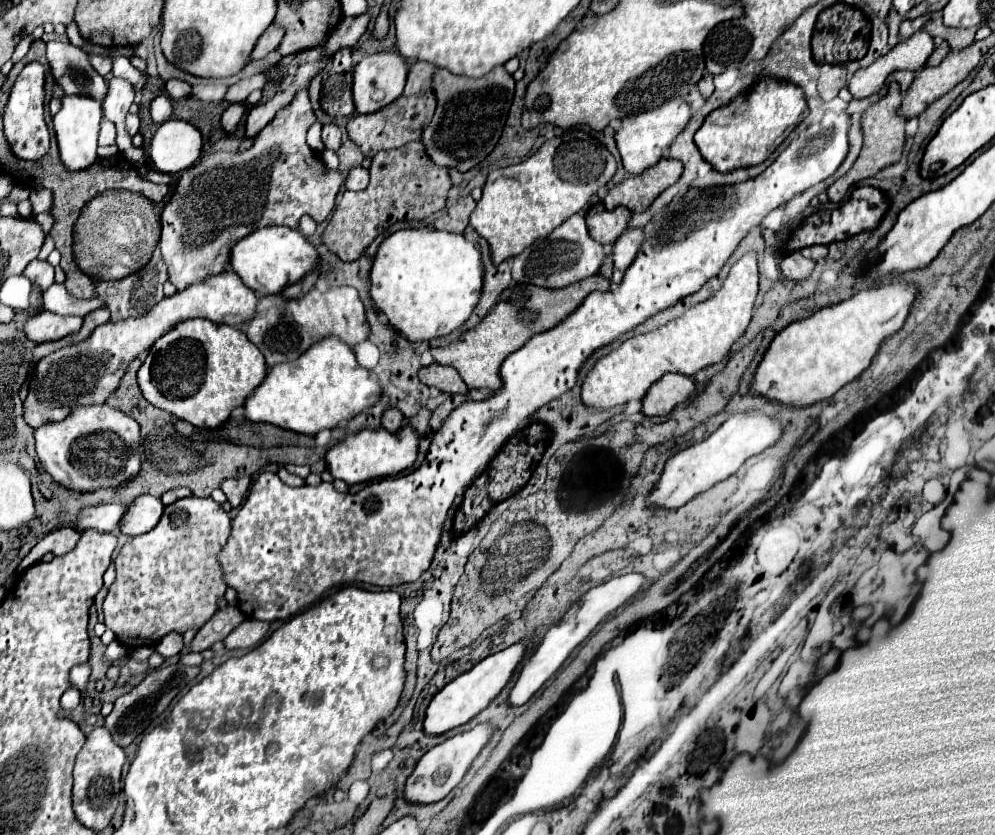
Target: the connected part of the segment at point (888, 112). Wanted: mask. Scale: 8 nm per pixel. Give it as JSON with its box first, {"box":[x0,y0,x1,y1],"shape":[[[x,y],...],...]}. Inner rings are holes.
{"box":[828,82,906,202],"shape":[[[890,82],[886,96],[880,98],[876,104],[870,104],[870,106],[864,110],[864,114],[862,114],[862,118],[860,118],[860,122],[862,122],[862,134],[864,134],[864,144],[862,144],[860,156],[856,158],[854,166],[852,166],[842,178],[838,178],[838,180],[828,188],[828,198],[830,198],[832,202],[840,202],[840,200],[846,196],[846,192],[848,192],[856,182],[860,182],[860,180],[864,180],[864,178],[870,178],[870,176],[874,176],[876,172],[880,172],[882,168],[886,168],[886,166],[890,166],[890,164],[894,164],[894,162],[900,160],[900,156],[902,156],[902,146],[904,146],[904,138],[906,138],[906,134],[904,134],[904,124],[906,124],[906,120],[898,114],[900,102],[902,102],[900,86],[898,86],[896,82]]]}

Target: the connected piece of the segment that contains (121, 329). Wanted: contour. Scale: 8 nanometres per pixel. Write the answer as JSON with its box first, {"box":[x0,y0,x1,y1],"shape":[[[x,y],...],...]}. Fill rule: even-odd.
{"box":[24,272,256,428],"shape":[[[222,272],[220,276],[210,276],[182,292],[176,292],[174,296],[164,296],[156,306],[152,306],[150,312],[140,318],[106,322],[98,326],[84,342],[64,346],[44,356],[36,364],[30,378],[28,398],[24,400],[24,420],[32,428],[40,428],[42,424],[64,420],[78,406],[104,404],[106,398],[120,386],[128,364],[176,324],[190,318],[206,318],[216,324],[238,328],[248,318],[252,318],[256,304],[256,294],[244,286],[234,272]]]}

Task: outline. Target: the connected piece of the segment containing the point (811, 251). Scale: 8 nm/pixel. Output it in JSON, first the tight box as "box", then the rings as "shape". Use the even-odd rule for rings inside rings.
{"box":[800,246,828,260],"shape":[[[808,246],[804,250],[800,250],[802,256],[810,258],[810,260],[820,260],[820,258],[826,258],[828,256],[828,246]]]}

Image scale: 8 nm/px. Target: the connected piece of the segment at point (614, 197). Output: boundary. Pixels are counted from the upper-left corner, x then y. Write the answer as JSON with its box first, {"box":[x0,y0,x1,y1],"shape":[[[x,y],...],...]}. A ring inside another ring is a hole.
{"box":[602,158,680,212],"shape":[[[662,158],[658,164],[644,170],[640,176],[628,176],[620,184],[612,186],[602,202],[608,210],[624,206],[630,212],[644,212],[664,188],[668,188],[680,178],[680,174],[680,160]]]}

